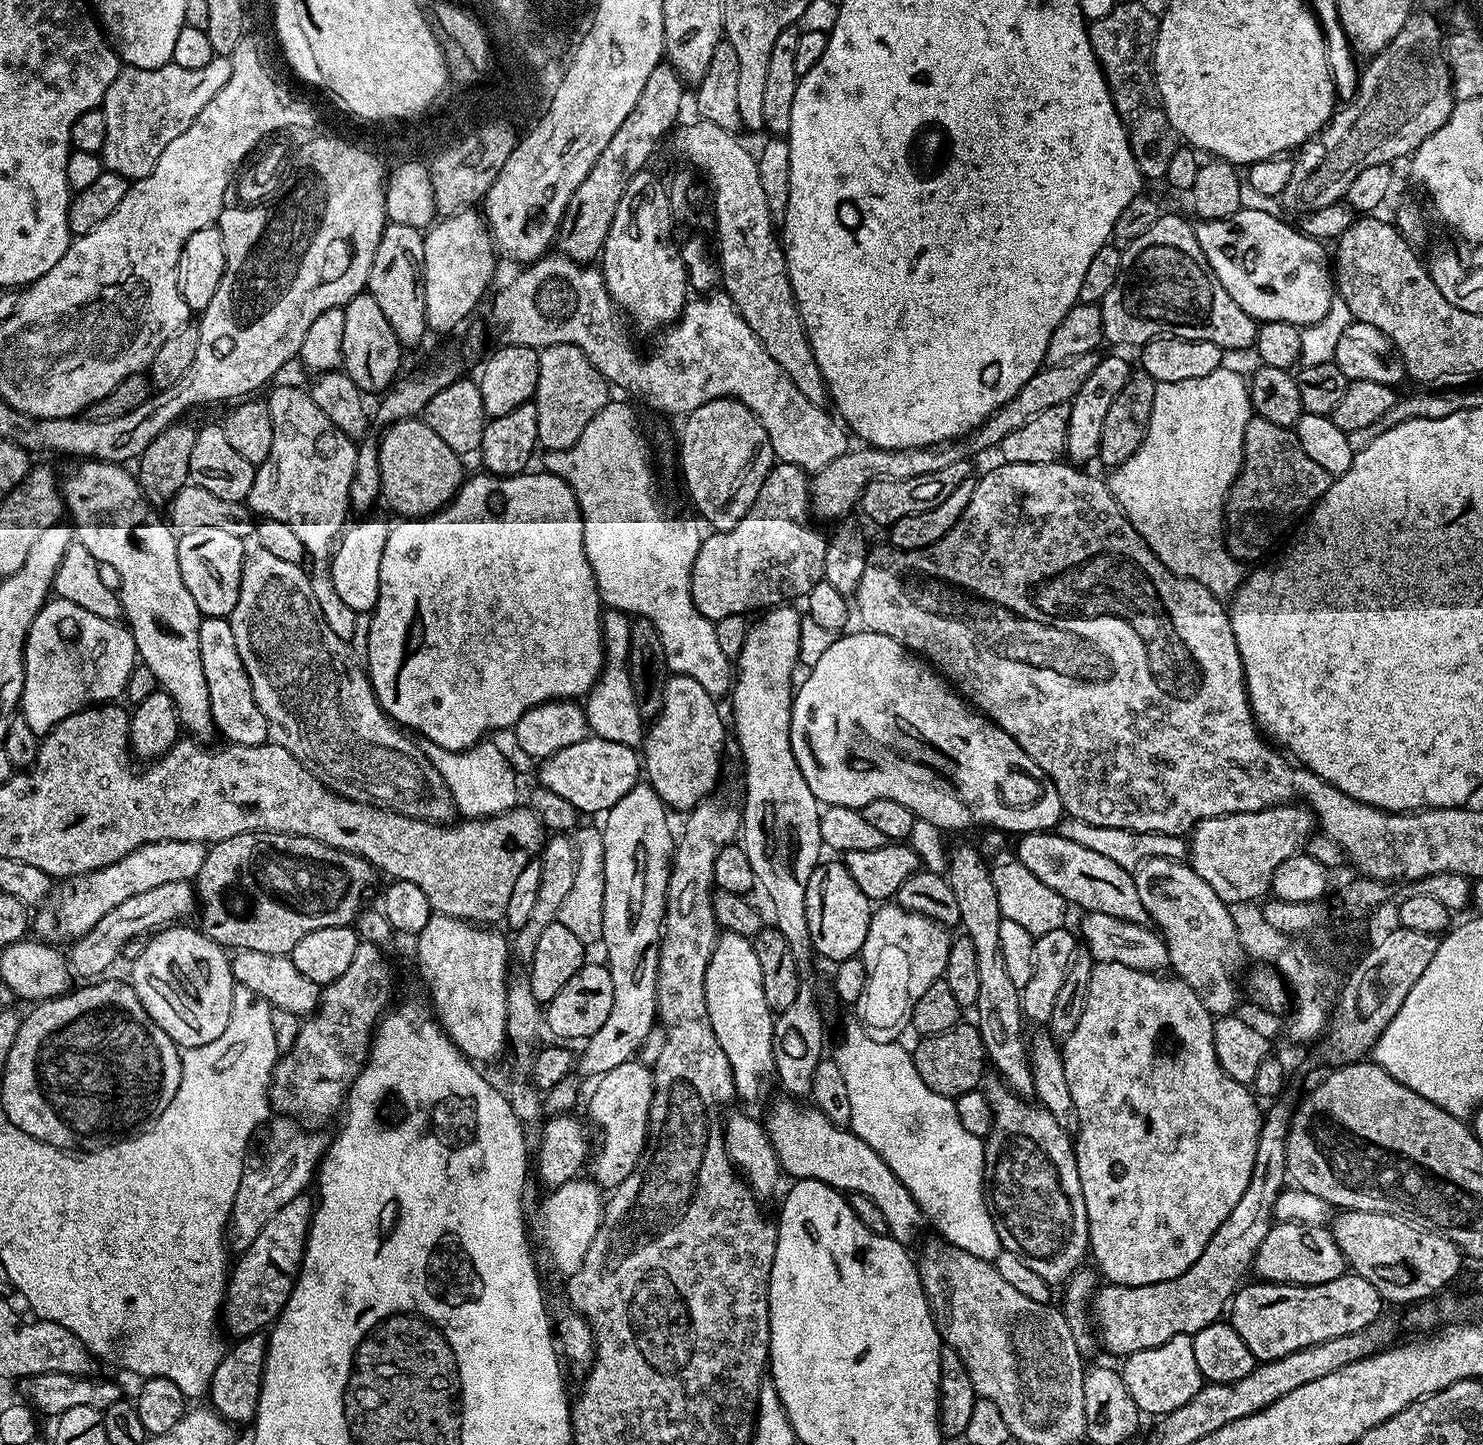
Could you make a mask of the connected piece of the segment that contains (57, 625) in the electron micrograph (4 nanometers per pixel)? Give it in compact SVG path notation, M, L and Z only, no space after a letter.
M49 599L40 613L34 618L32 628L28 632L28 641L24 644L24 694L22 697L22 712L24 708L23 723L30 731L37 734L47 734L52 731L56 725L61 724L73 712L81 711L85 706L95 705L97 702L112 702L117 698L115 696L124 696L126 689L132 679L132 673L138 664L138 653L136 651L136 639L132 637L131 631L123 623L115 624L108 620L107 615L99 616L90 610L86 610L79 602L73 600L55 600Z

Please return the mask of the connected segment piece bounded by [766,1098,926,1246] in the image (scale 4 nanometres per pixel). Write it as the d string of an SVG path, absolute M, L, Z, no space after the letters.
M783 1099L773 1106L766 1119L766 1131L781 1169L796 1180L817 1180L831 1188L839 1188L845 1194L857 1192L870 1198L870 1202L878 1202L878 1210L882 1210L886 1217L891 1236L902 1245L911 1245L916 1227L920 1223L923 1225L926 1217L894 1170L890 1170L890 1166L886 1166L886 1162L882 1162L882 1158L878 1158L862 1138L831 1124L815 1106L803 1108L799 1099Z

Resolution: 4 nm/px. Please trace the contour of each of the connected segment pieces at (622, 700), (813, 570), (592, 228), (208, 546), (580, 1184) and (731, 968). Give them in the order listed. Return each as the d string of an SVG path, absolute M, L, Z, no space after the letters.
M624 614L615 617L616 628L608 625L604 630L605 663L603 672L587 693L585 716L589 731L597 738L606 741L618 742L628 747L639 747L643 743L644 718L636 702L636 691L633 680L629 677L627 662L629 654L629 634L631 619Z
M793 464L792 472L796 472L796 476L788 476L788 480L784 480L784 488L780 488L780 484L772 484L772 477L768 474L758 492L754 506L739 520L738 526L732 527L729 531L713 531L709 537L707 535L701 541L691 572L691 600L697 612L706 619L713 622L731 619L746 614L744 612L759 605L765 607L767 602L762 591L770 580L770 570L774 565L786 570L791 588L800 596L806 596L813 585L821 581L824 575L827 541L818 538L816 531L806 530L804 514L806 510L808 511L810 494L808 474L803 468Z
M667 62L660 63L650 73L650 78L646 78L646 86L642 86L642 94L638 94L634 110L626 114L626 122L622 122L622 126L618 126L618 131L614 133L614 138L606 142L606 150L598 154L598 162L594 162L590 174L582 178L582 186L574 190L566 206L554 244L569 260L587 265L604 251L604 239L610 234L614 210L618 210L618 202L622 202L622 194L630 178L645 171L647 164L644 163L655 154L660 139L664 135L665 139L673 131L680 103L684 100L684 89L686 84Z
M201 526L181 535L176 542L178 570L190 598L198 606L201 617L227 618L232 615L240 593L240 578L244 573L245 541L234 534L226 534L217 527Z
M577 1178L549 1191L547 1195L540 1208L540 1236L544 1239L544 1248L548 1251L553 1266L561 1272L561 1277L567 1278L582 1266L586 1250L590 1242L594 1242L594 1234L600 1229L602 1192L591 1179Z
M724 932L716 941L716 949L706 966L706 1010L728 1064L732 1067L732 1083L736 1094L744 1100L756 1100L760 1096L760 1083L764 1075L773 1071L772 1066L772 1025L774 1013L768 1007L766 994L762 994L762 966L758 966L758 954L747 936Z

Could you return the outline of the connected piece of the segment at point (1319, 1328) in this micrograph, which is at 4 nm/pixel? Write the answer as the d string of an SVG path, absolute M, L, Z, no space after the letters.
M1345 1274L1325 1284L1269 1284L1267 1282L1245 1283L1230 1301L1230 1323L1246 1346L1255 1354L1257 1361L1280 1360L1283 1356L1294 1354L1304 1347L1326 1342L1340 1335L1354 1334L1368 1324L1381 1319L1382 1298L1366 1278L1355 1274Z

